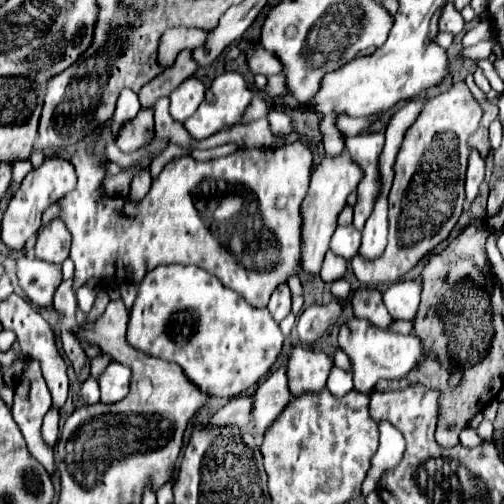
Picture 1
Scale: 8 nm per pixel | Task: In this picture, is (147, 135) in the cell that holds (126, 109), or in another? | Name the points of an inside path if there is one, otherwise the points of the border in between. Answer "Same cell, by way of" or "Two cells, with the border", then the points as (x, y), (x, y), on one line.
Two cells, with the border (116, 143), (119, 137), (119, 132), (123, 129), (123, 126), (127, 122), (133, 120), (133, 118), (137, 116), (139, 110), (141, 110), (142, 107)

